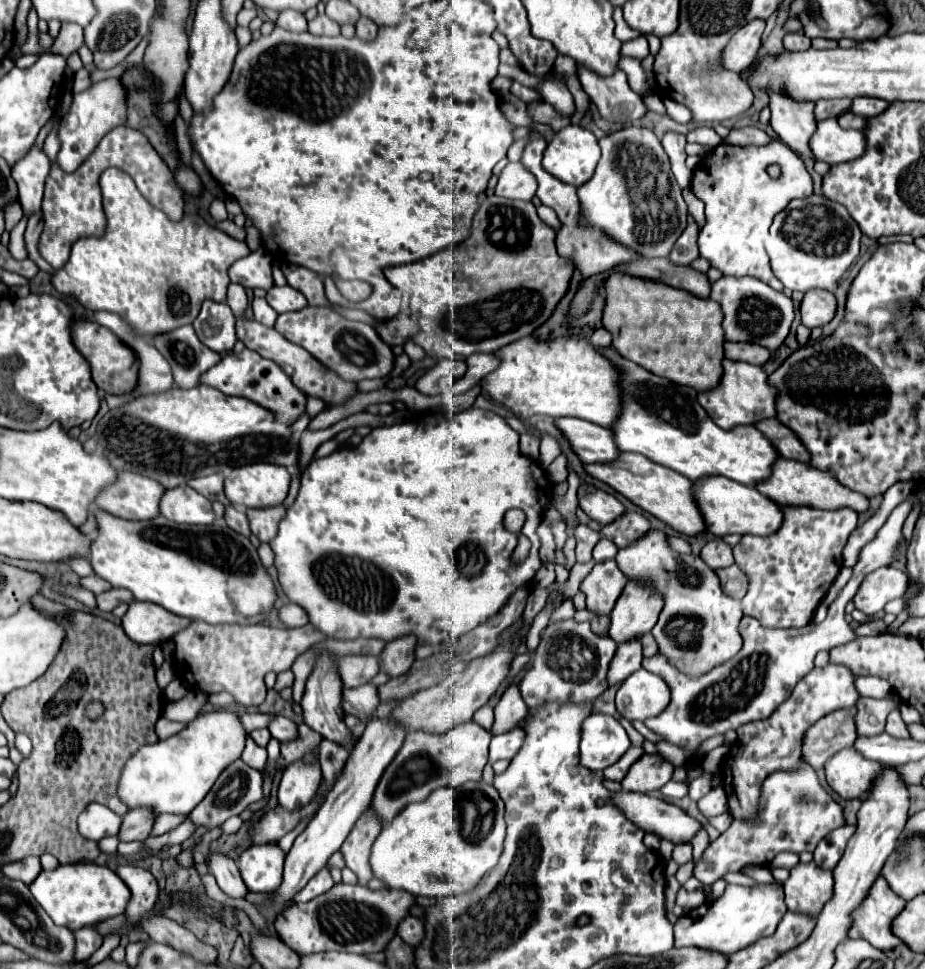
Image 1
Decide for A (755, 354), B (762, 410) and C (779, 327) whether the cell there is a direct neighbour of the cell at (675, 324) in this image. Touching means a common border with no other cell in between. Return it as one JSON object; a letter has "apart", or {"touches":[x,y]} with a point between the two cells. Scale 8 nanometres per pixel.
{"A":{"touches":[723,349]},"B":{"touches":[719,381]},"C":{"touches":[723,315]}}

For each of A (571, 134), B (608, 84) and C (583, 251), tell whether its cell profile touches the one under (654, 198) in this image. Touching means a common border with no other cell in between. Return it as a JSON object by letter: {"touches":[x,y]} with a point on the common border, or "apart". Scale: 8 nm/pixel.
{"A":{"touches":[595,167]},"B":{"touches":[628,124]},"C":{"touches":[602,228]}}

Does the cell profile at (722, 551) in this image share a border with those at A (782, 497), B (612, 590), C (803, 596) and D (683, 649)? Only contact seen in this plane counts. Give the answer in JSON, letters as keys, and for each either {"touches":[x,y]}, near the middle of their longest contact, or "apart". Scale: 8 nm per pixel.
{"A":"apart","B":"apart","C":{"touches":[733,556]},"D":{"touches":[705,563]}}

